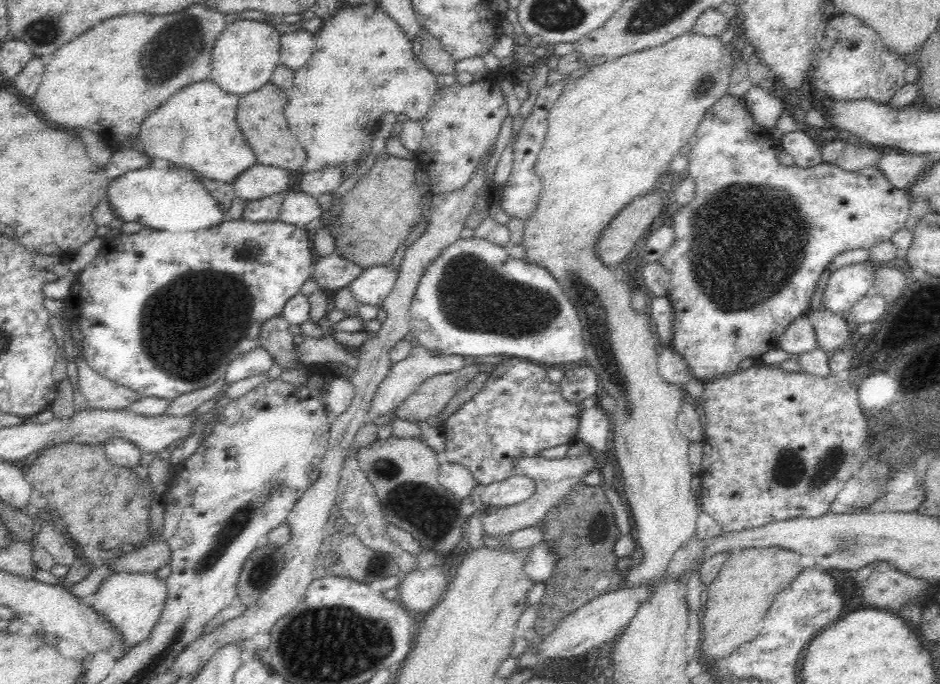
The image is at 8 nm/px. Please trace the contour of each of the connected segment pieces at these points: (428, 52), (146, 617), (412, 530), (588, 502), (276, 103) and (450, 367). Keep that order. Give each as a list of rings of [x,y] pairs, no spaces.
[[[421,27],[421,53],[419,58],[426,69],[438,76],[439,74],[454,74],[454,59],[444,50],[438,38],[430,36],[430,33]]]
[[[111,573],[104,585],[95,592],[92,609],[98,617],[110,622],[111,628],[119,631],[126,648],[139,645],[152,634],[161,617],[167,598],[166,582],[160,581],[154,573]]]
[[[419,437],[376,439],[366,447],[358,447],[356,459],[370,485],[375,489],[383,515],[388,523],[409,532],[420,544],[422,550],[434,550],[439,557],[444,557],[461,540],[464,516],[460,514],[462,499],[446,491],[439,484],[440,465],[436,461],[436,453]]]
[[[578,483],[566,497],[555,504],[541,520],[544,526],[543,542],[553,546],[559,554],[556,566],[548,580],[545,580],[546,592],[539,603],[533,634],[550,634],[555,626],[577,607],[590,602],[595,595],[594,585],[609,578],[610,584],[601,592],[615,591],[622,587],[624,571],[616,569],[618,557],[613,553],[613,546],[620,534],[612,514],[612,506],[606,498],[606,492],[597,486],[586,486]]]
[[[266,83],[254,92],[239,96],[235,119],[248,146],[256,154],[256,162],[291,171],[300,169],[307,156],[304,147],[300,145],[297,136],[292,134],[286,122],[283,113],[284,104],[286,104],[284,92],[288,91],[275,84]]]
[[[412,344],[404,360],[396,362],[391,366],[389,376],[378,386],[376,393],[371,400],[371,406],[367,413],[366,420],[372,424],[380,416],[391,416],[401,402],[412,392],[416,391],[423,381],[435,376],[436,374],[450,373],[462,369],[465,364],[464,357],[450,356],[444,354],[432,354],[427,348]]]

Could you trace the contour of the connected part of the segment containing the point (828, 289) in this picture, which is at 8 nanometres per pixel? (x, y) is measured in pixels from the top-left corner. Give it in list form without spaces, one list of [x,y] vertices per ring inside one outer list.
[[[868,260],[831,271],[822,296],[825,309],[843,316],[858,299],[871,293],[875,265]]]

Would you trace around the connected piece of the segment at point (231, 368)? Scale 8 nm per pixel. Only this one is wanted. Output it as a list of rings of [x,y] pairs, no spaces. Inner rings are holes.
[[[256,346],[230,362],[225,371],[224,384],[232,384],[250,376],[266,373],[272,366],[273,360],[265,348]]]

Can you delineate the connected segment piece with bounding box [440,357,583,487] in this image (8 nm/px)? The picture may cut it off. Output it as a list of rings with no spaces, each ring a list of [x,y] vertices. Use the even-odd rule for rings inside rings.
[[[524,358],[502,360],[486,386],[440,428],[445,436],[447,460],[465,466],[479,487],[516,475],[512,471],[516,458],[536,457],[544,448],[576,439],[582,408],[562,396],[559,384],[549,382],[547,368]]]

